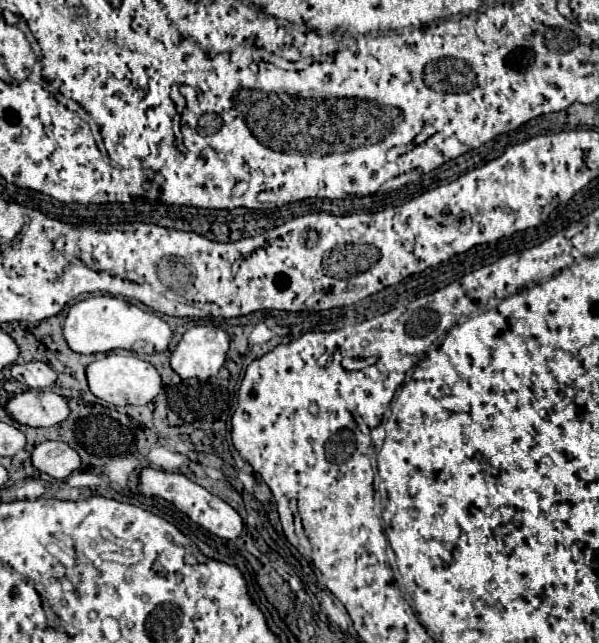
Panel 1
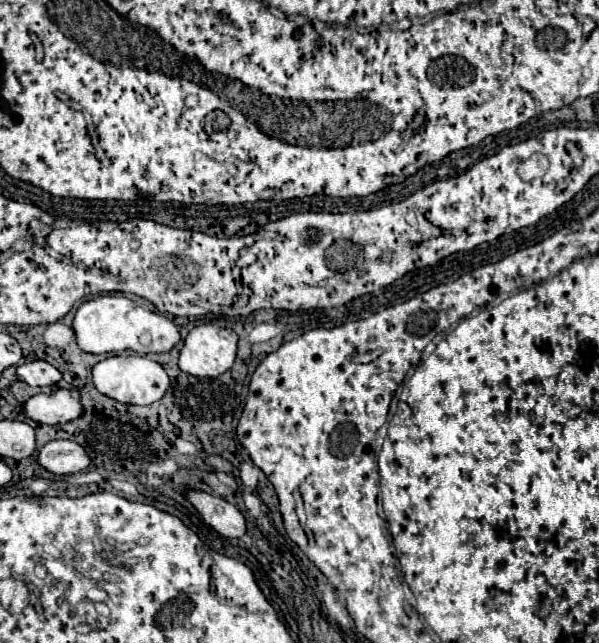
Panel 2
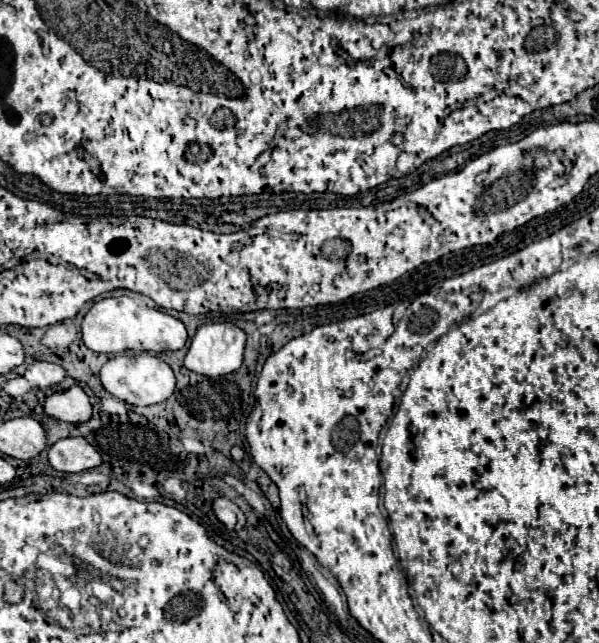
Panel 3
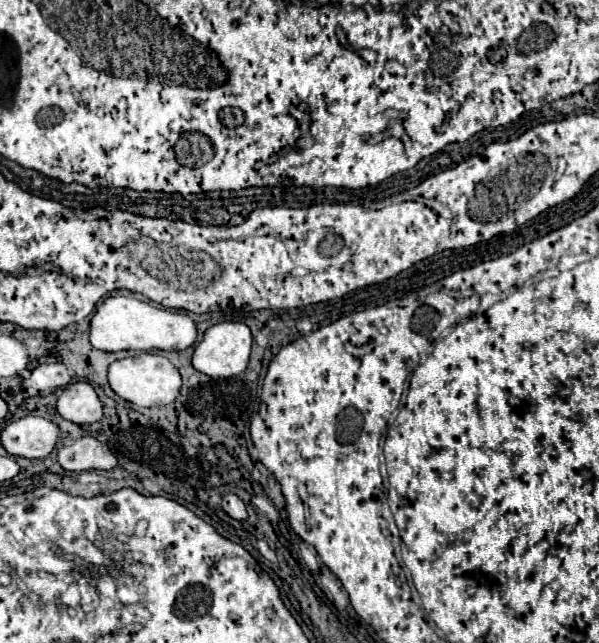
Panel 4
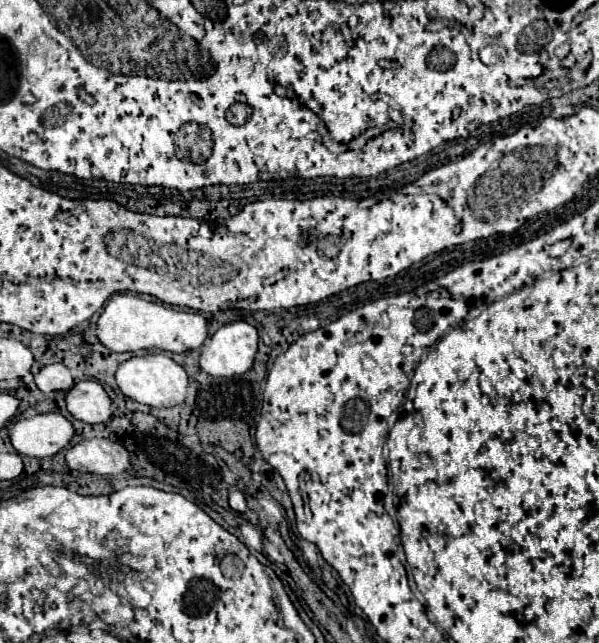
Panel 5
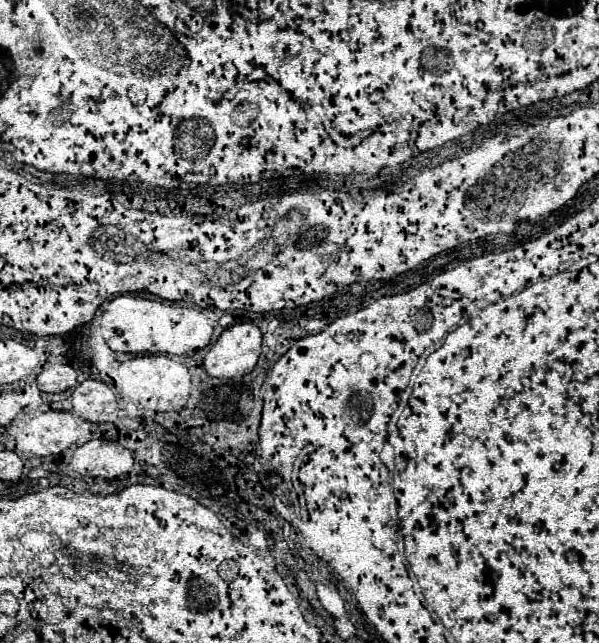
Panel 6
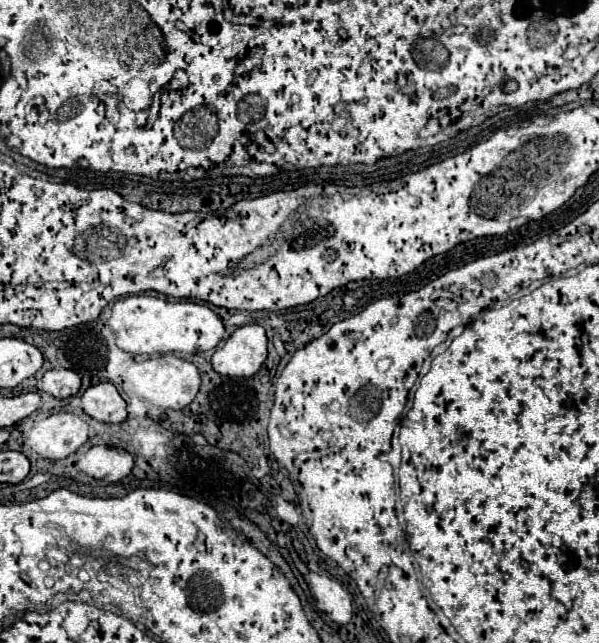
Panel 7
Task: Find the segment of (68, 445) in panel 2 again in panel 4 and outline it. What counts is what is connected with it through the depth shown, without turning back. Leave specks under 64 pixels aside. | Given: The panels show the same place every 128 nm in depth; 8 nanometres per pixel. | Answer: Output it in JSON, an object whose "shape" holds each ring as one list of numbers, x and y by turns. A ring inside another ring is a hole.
{"shape":[[90,436,78,438,70,446,62,446,58,450,58,462,64,470,72,472,114,470,118,466,118,458,110,452,110,448]]}

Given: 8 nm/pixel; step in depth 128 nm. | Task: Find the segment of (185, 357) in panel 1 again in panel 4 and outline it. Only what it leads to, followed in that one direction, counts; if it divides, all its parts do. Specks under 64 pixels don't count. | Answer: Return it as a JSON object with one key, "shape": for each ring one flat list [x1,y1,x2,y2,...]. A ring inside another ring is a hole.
{"shape":[[220,322,220,324,214,324,206,330,204,338,198,342,198,346,194,350,192,364,198,372,208,374,210,378,230,378,230,376,236,376,246,370,250,350,252,350,252,332,246,324]]}

